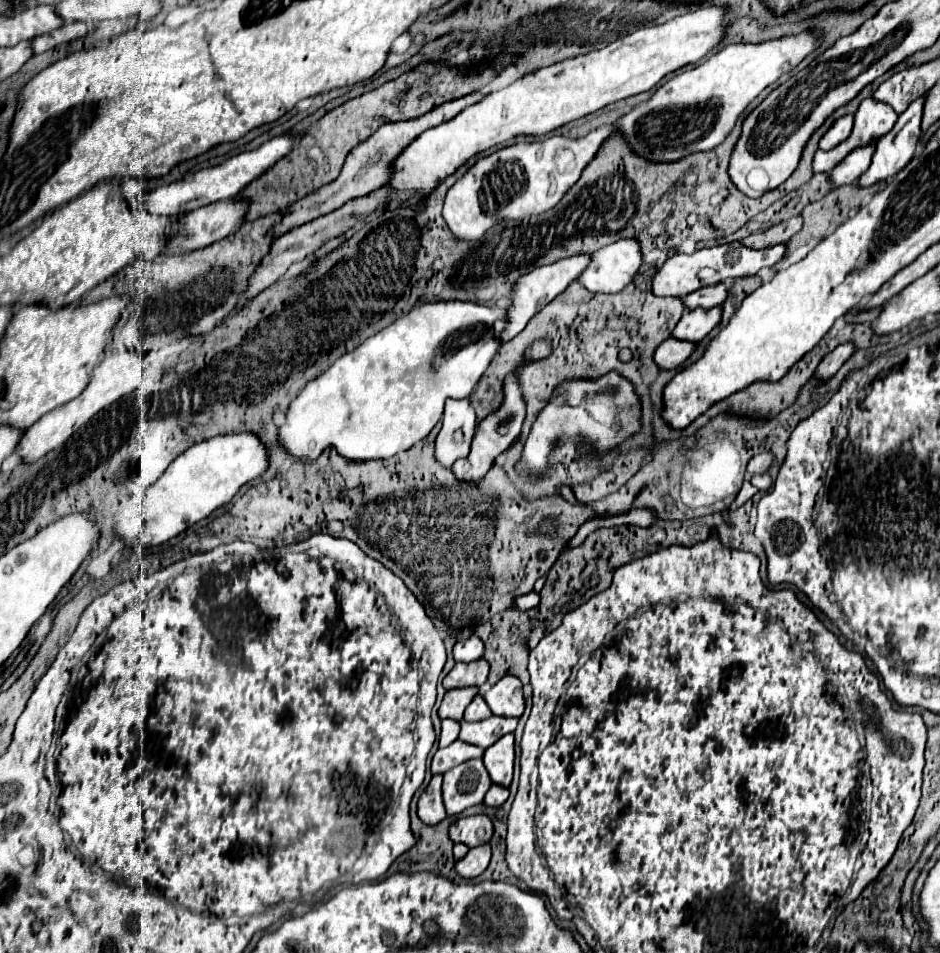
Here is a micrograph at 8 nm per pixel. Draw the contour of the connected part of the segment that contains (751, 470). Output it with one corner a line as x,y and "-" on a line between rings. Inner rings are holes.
771,453
755,455
755,459
751,459
751,463
747,465
747,477
751,477
751,475
759,475
759,473
765,473
771,465
773,465
773,455
771,455

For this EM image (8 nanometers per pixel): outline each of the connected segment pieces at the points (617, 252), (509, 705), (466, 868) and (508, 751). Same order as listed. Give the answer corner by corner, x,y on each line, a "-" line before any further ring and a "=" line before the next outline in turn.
621,239
595,251
577,281
591,293
617,293
633,281
639,265
639,243
635,239
=
505,675
497,685
493,685
485,695
485,703
493,711
493,715
501,717
521,717
525,711
525,701
523,701
523,689
521,681
515,679
513,675
=
485,843
475,849
469,849
469,853
461,861
455,863
455,869
461,877
473,879
473,877
479,877
487,869
489,859
491,859
491,847
489,843
=
511,733
503,735
483,755
483,763
485,763
485,769
489,771
491,781
501,787
509,787
509,783
511,783
513,761
515,761
515,749
513,749
513,735

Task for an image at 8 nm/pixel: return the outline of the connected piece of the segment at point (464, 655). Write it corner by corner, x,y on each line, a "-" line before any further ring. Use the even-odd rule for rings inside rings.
473,635
469,639
459,639
455,649
453,649
455,661
461,661
461,663
477,661
477,659
483,657
483,653
485,653
485,645
477,635

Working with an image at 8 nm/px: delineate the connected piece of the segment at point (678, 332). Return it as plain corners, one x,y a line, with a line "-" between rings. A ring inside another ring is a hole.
721,307
687,311
673,329
673,337
689,343
699,343
713,327
719,325
719,311

